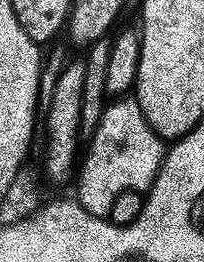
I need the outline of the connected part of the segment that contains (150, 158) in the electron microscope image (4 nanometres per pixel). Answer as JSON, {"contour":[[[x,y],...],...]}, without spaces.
{"contour":[[[120,98],[109,103],[102,114],[101,124],[96,133],[90,137],[89,146],[86,148],[86,155],[82,160],[82,167],[78,172],[78,184],[80,180],[80,196],[78,203],[86,210],[86,214],[94,214],[94,218],[109,219],[114,202],[119,196],[128,191],[147,193],[151,191],[153,182],[157,180],[161,166],[164,165],[166,155],[166,142],[146,122],[146,114],[142,114],[142,106],[135,98]]]}

